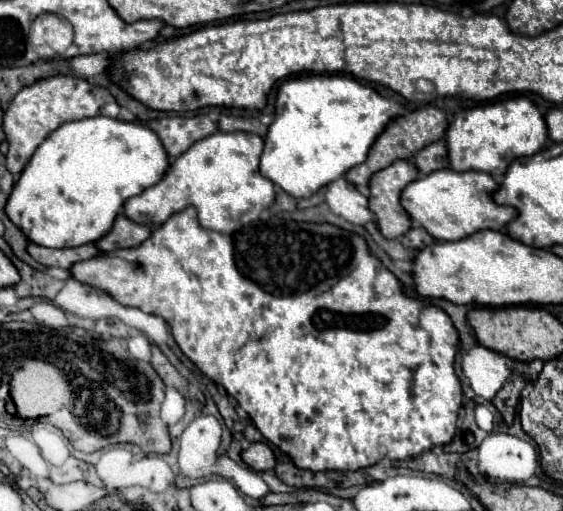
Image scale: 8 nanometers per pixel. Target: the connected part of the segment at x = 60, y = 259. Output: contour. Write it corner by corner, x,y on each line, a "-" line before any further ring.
29,243
27,245
27,253
41,265
45,267
61,267
61,269
69,269
73,263
95,257
99,251
95,251
95,247
91,245
81,245
81,247
65,247
65,249
49,249
37,243

